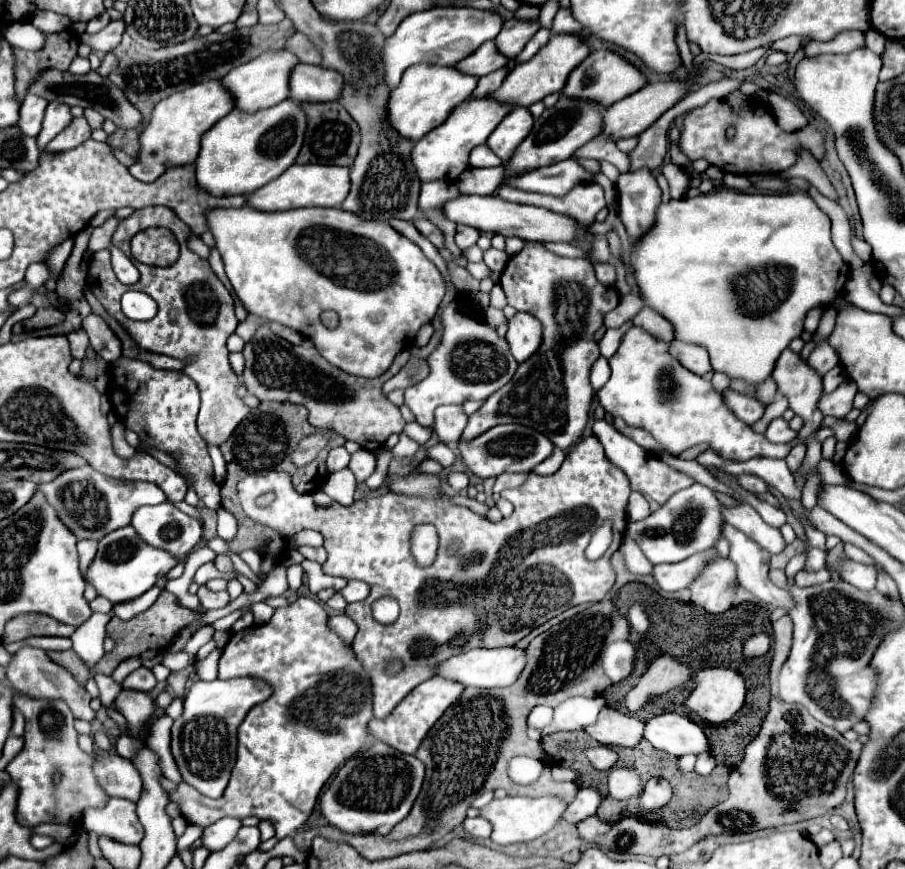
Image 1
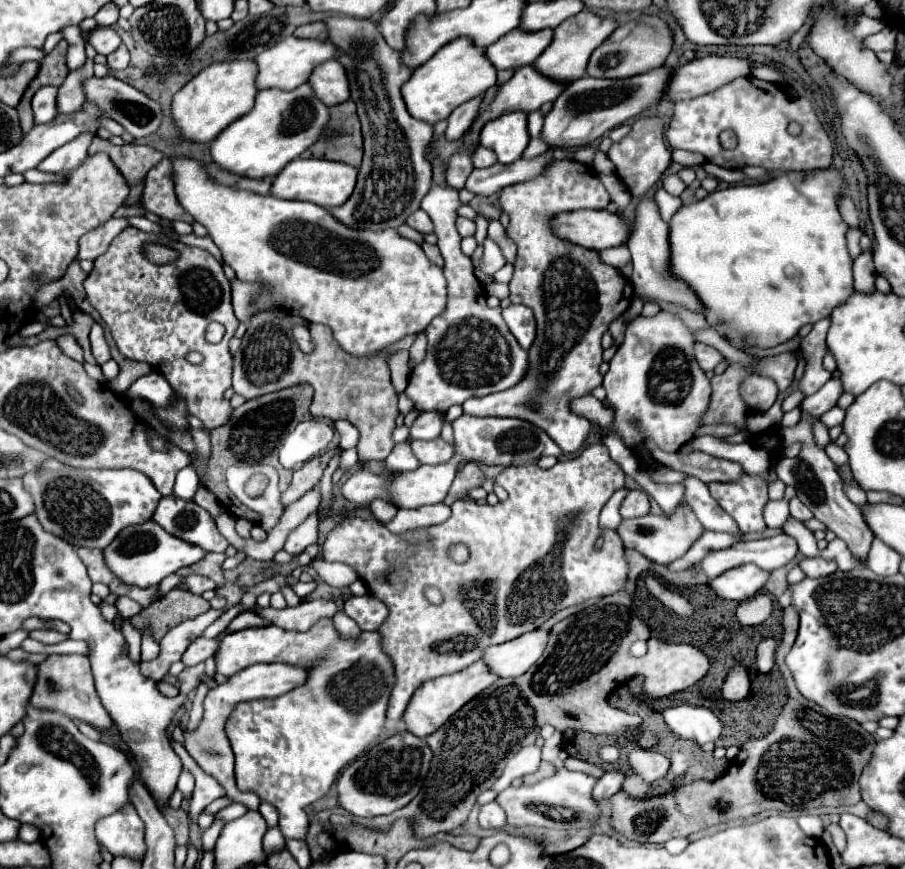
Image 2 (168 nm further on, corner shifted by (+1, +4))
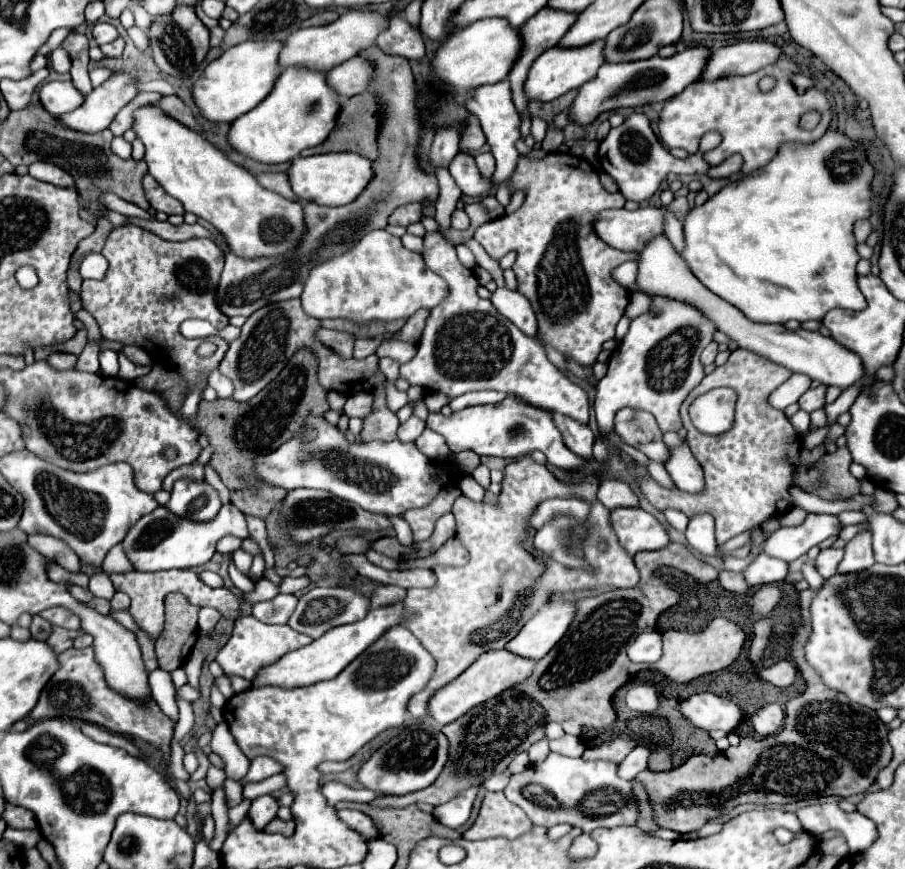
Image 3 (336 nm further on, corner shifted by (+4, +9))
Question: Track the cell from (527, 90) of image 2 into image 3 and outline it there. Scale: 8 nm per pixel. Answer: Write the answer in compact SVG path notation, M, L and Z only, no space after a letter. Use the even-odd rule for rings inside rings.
M603 42L587 44L585 48L549 48L529 68L527 80L523 84L525 98L549 102L549 100L555 100L555 98L567 94L569 90L577 90L587 80L595 78L599 66L605 62L601 50L603 50Z

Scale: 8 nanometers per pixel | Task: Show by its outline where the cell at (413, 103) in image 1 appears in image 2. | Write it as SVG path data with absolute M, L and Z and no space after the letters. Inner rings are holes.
M458 37L444 45L430 61L414 69L414 75L402 87L406 107L412 117L430 121L432 125L446 119L458 105L486 93L496 83L496 67L486 57L482 47L476 47L470 37Z

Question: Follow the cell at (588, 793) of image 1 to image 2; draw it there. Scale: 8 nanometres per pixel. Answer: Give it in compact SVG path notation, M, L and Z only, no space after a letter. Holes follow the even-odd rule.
M610 771L604 777L600 777L596 789L594 789L594 797L596 799L610 799L614 793L618 793L622 789L626 775L622 771Z

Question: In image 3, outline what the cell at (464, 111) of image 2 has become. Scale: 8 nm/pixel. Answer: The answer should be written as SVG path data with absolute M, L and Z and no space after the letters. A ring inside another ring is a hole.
M441 128L435 134L433 146L431 146L431 164L433 166L449 166L455 154L459 152L459 128Z

